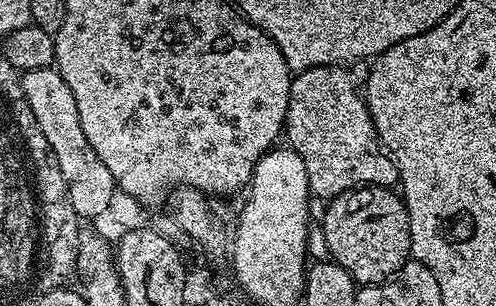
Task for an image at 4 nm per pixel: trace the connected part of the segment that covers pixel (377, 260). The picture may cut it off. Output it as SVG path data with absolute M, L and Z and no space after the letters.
M359 187L350 190L348 193L342 193L339 197L333 198L329 202L330 205L326 209L326 214L323 215L322 220L320 220L320 226L324 233L324 237L327 240L328 251L330 252L330 257L335 261L340 267L344 267L344 271L350 273L350 277L359 286L364 285L381 285L393 278L395 275L401 274L402 266L406 264L407 261L411 260L412 254L410 252L410 220L408 219L408 211L406 210L406 203L402 200L401 196L393 188L390 187Z

